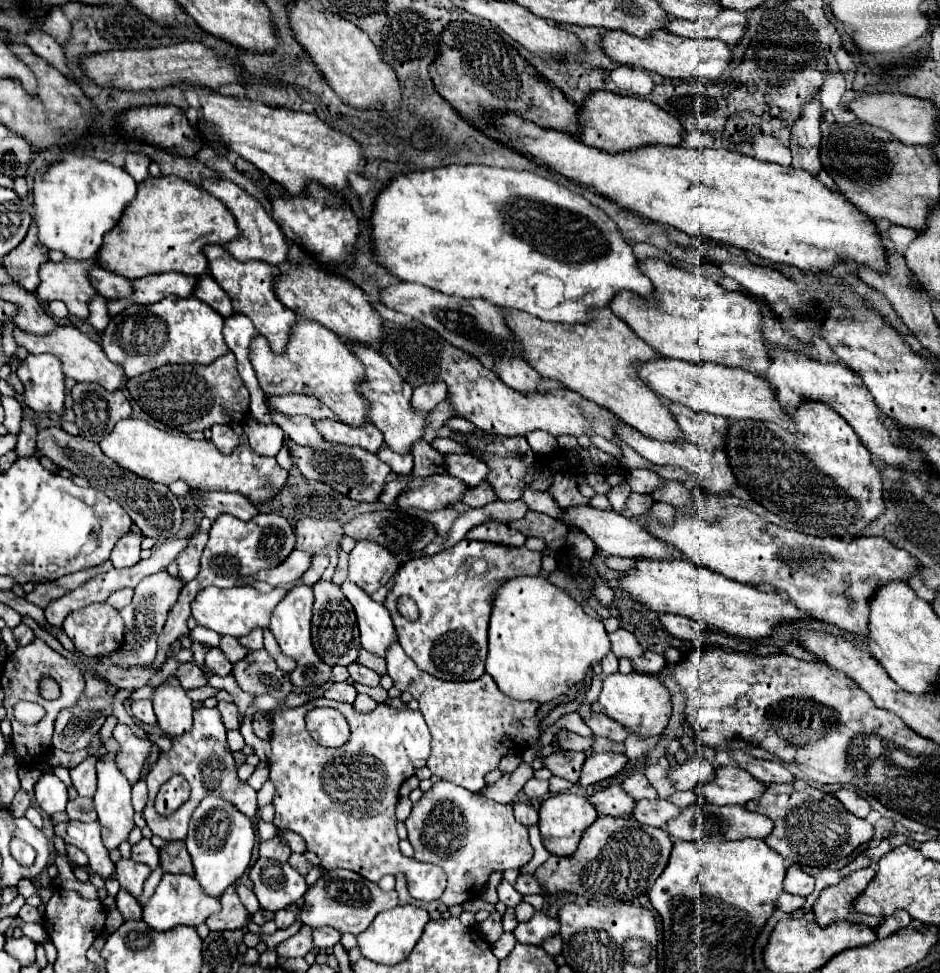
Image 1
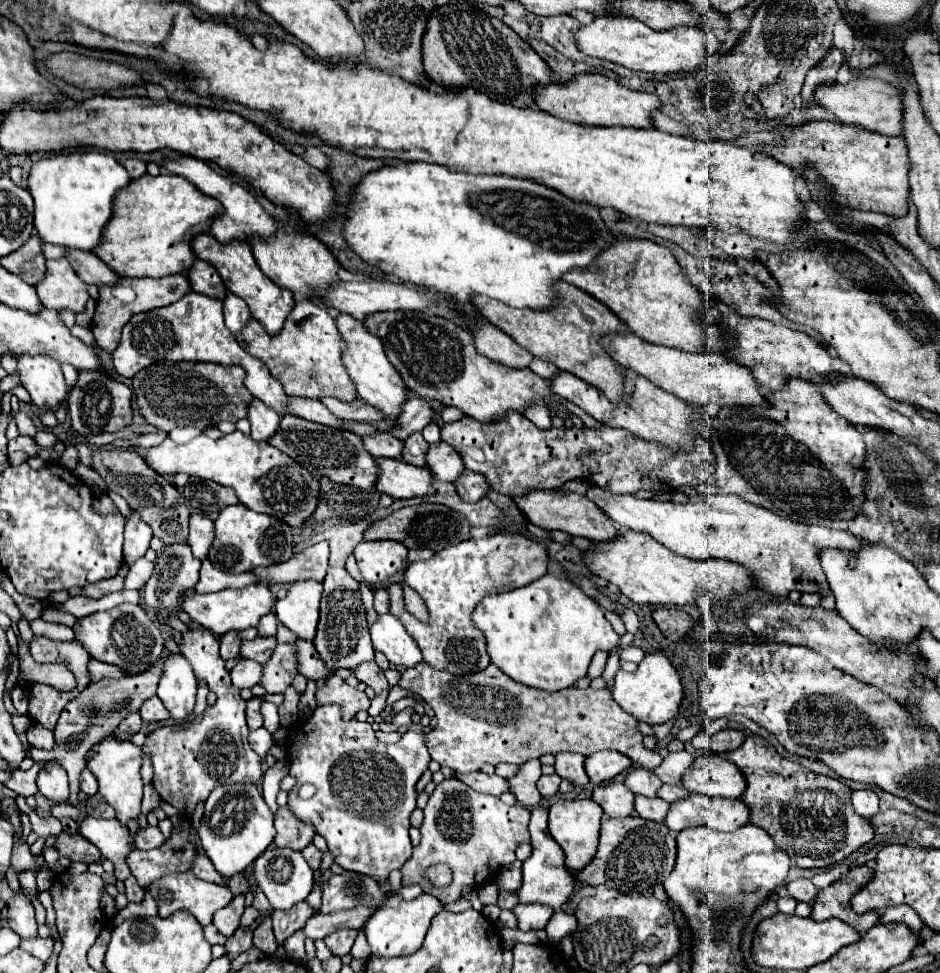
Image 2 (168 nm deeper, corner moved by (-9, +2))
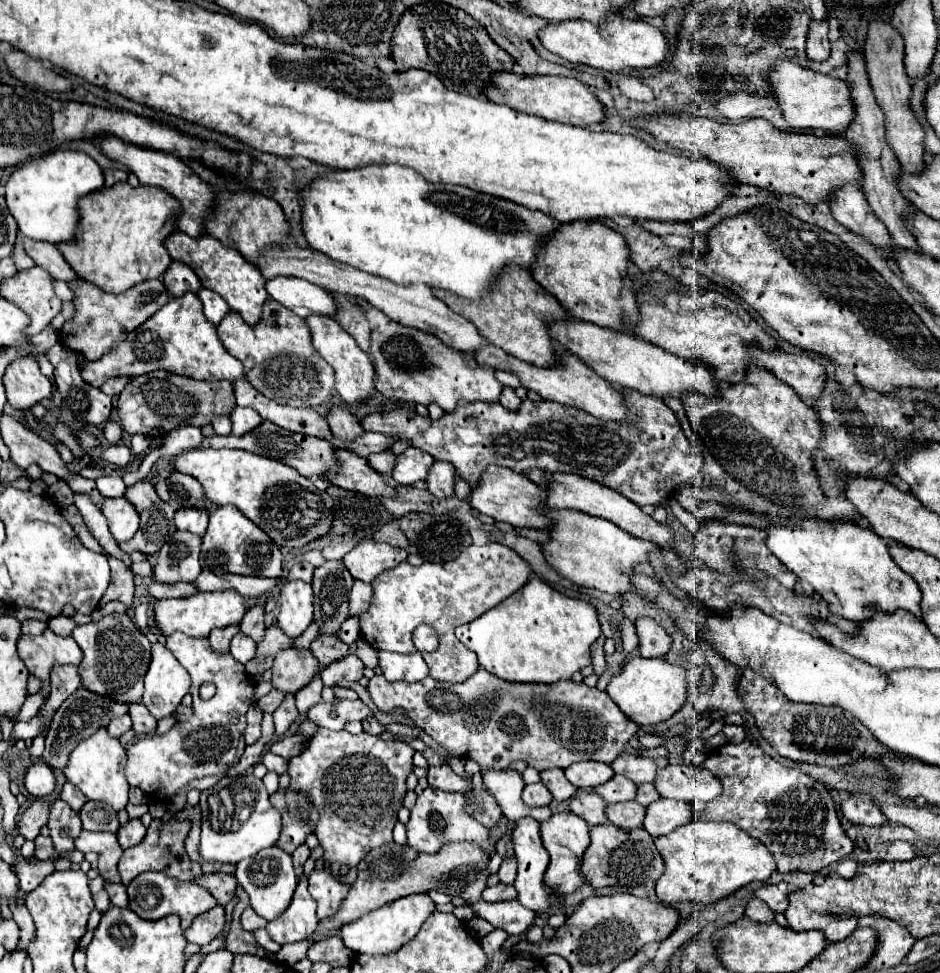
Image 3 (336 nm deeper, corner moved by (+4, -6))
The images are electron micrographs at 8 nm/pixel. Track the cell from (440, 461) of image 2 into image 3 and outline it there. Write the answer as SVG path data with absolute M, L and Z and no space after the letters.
M410 446L396 460L398 462L396 462L394 470L392 470L392 478L398 484L404 484L404 486L426 480L428 472L430 472L430 468L434 464L434 458L428 452L424 452L420 448L414 448L414 446Z

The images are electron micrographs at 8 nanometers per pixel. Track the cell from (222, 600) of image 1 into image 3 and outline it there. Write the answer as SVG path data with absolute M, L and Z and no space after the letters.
M236 590L226 592L200 592L196 598L182 598L182 600L158 600L154 618L158 626L162 628L162 634L172 634L176 630L194 636L194 638L206 638L210 630L214 628L226 628L240 624L240 620L246 614L246 602Z

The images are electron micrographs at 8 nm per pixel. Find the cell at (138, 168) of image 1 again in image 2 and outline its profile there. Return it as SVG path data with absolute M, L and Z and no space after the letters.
M129 158L127 162L125 162L125 168L129 170L129 176L131 178L141 178L147 170L145 170L145 162L143 160L139 160L139 158Z

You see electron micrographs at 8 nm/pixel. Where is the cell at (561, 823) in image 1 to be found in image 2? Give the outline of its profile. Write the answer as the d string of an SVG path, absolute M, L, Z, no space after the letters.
M561 800L549 808L549 832L565 852L565 868L575 876L595 856L603 810L593 800Z

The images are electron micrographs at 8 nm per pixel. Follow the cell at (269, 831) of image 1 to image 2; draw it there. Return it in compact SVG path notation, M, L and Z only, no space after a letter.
M286 759L277 761L263 775L262 794L265 802L275 815L278 809L276 802L281 780L289 774L289 764Z

